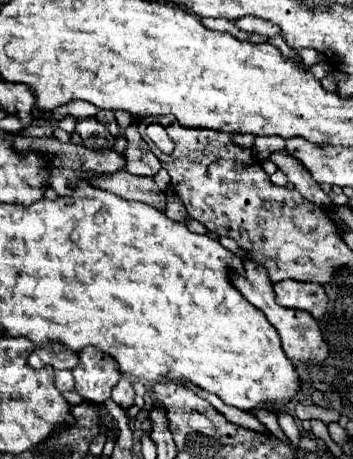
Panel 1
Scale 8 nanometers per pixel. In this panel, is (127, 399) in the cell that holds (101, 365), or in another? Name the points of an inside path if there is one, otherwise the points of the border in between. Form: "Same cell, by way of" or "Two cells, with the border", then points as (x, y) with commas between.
Two cells, with the border (111, 398), (112, 389), (118, 384), (118, 381), (121, 379), (122, 375)

